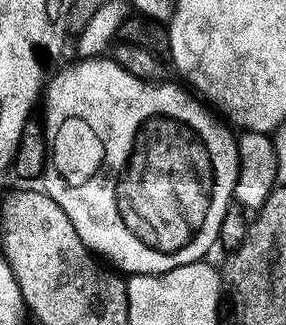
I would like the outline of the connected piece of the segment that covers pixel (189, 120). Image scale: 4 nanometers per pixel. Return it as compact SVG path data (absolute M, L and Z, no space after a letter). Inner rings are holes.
M111 57L80 58L76 62L61 68L56 75L54 72L48 78L45 94L41 99L41 122L43 135L47 139L47 160L41 176L42 190L47 192L50 199L57 201L61 209L65 209L65 217L73 221L73 229L77 229L77 237L81 237L87 250L99 257L104 255L109 262L116 263L111 265L128 276L156 275L162 271L177 269L181 265L200 262L206 256L203 254L211 246L214 248L218 244L222 217L226 207L233 202L235 194L235 182L239 176L239 145L236 136L231 136L232 128L227 125L219 128L220 120L190 90L182 91L181 88L167 83L168 81L147 83L121 69L121 65L117 65Z

